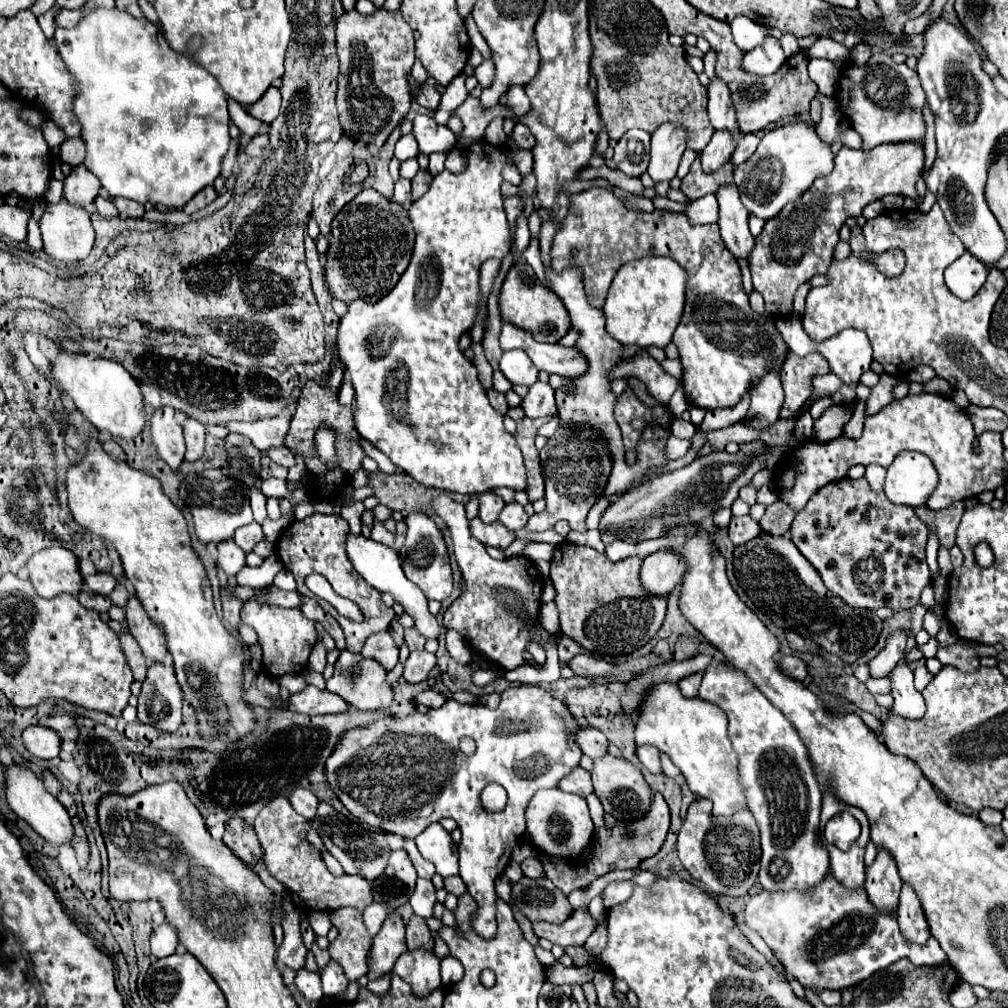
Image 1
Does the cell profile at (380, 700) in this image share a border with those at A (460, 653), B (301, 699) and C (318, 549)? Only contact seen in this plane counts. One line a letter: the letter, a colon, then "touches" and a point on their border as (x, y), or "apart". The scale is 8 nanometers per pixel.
A: apart
B: touches (338, 695)
C: touches (352, 651)

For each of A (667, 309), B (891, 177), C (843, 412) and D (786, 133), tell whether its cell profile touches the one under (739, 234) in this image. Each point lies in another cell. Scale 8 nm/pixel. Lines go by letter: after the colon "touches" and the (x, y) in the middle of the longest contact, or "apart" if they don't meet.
A: apart
B: touches (752, 248)
C: apart
D: touches (739, 196)

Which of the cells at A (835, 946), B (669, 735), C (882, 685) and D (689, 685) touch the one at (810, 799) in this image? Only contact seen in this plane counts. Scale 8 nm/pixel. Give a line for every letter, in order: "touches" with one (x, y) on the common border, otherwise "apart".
A: touches (796, 890)
B: touches (730, 743)
C: apart
D: touches (700, 683)

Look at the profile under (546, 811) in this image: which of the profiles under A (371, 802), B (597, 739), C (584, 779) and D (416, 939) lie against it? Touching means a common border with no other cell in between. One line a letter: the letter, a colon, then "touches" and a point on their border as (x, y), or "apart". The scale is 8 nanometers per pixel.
A: touches (530, 800)
B: apart
C: touches (571, 793)
D: apart

